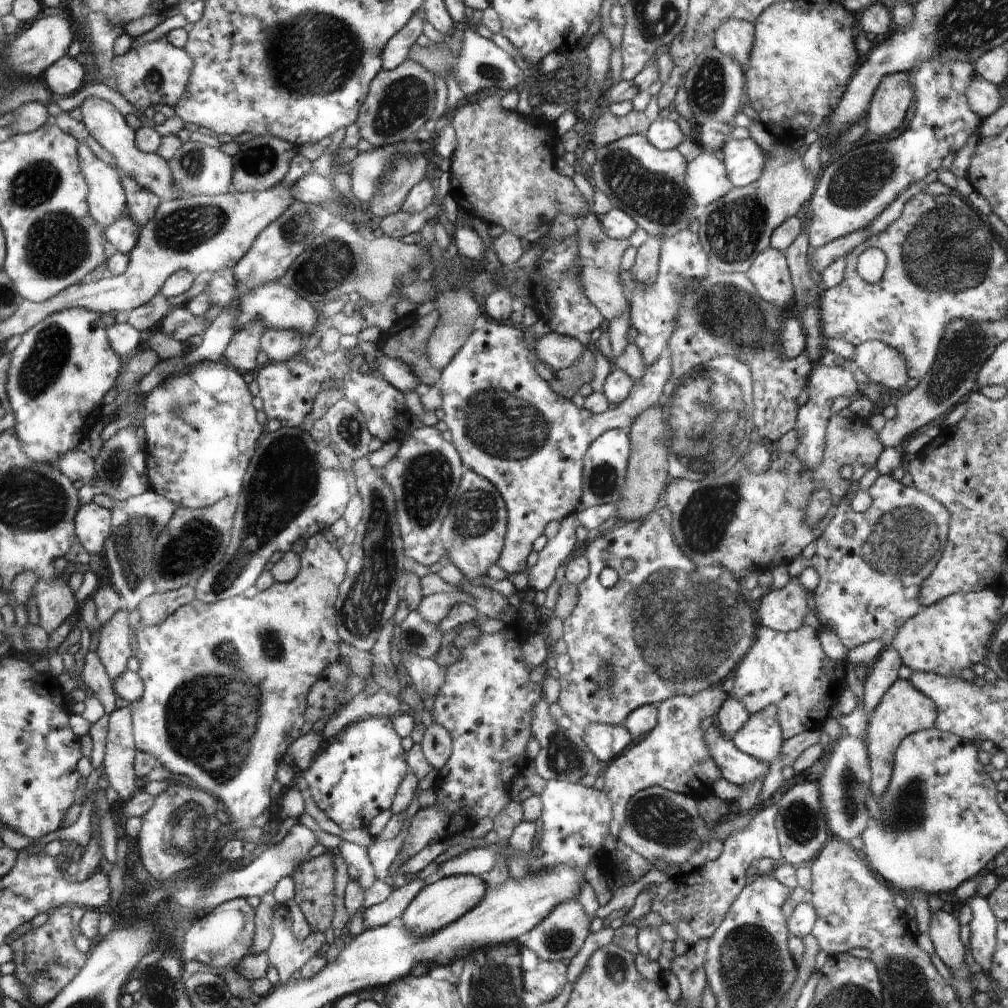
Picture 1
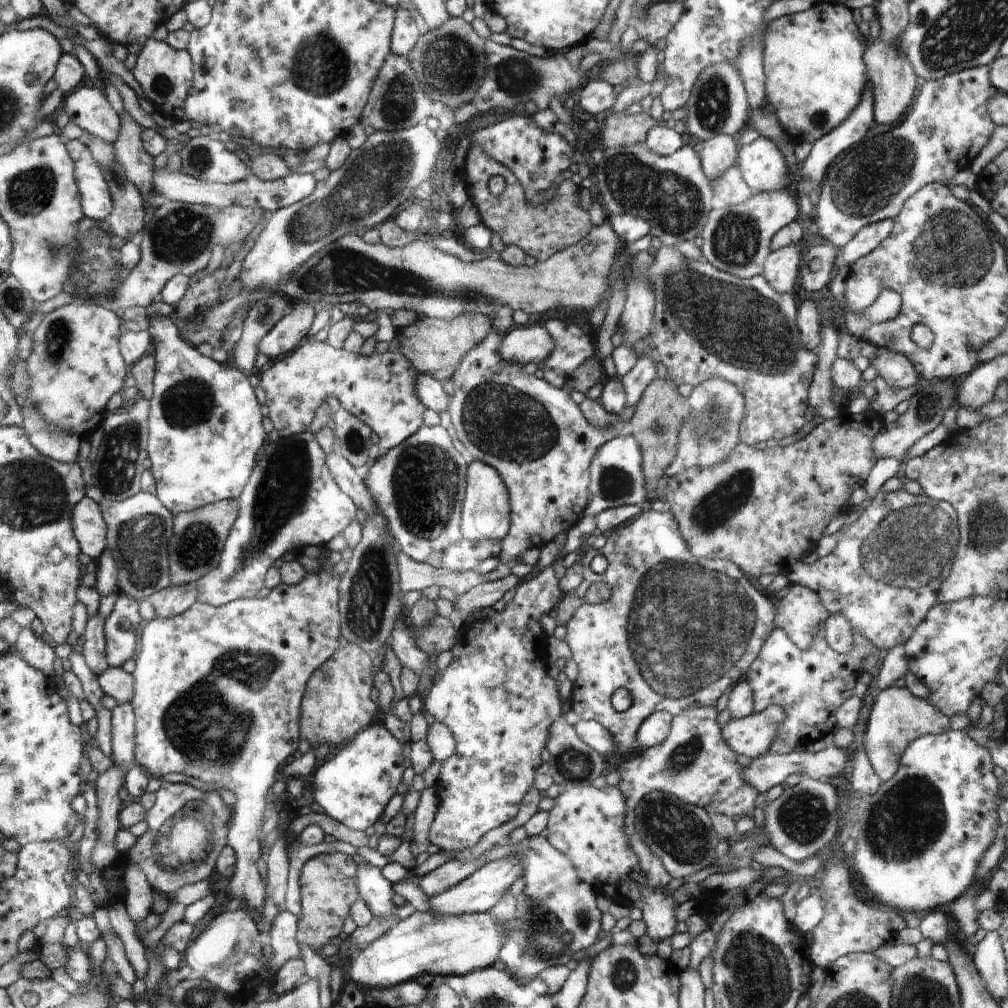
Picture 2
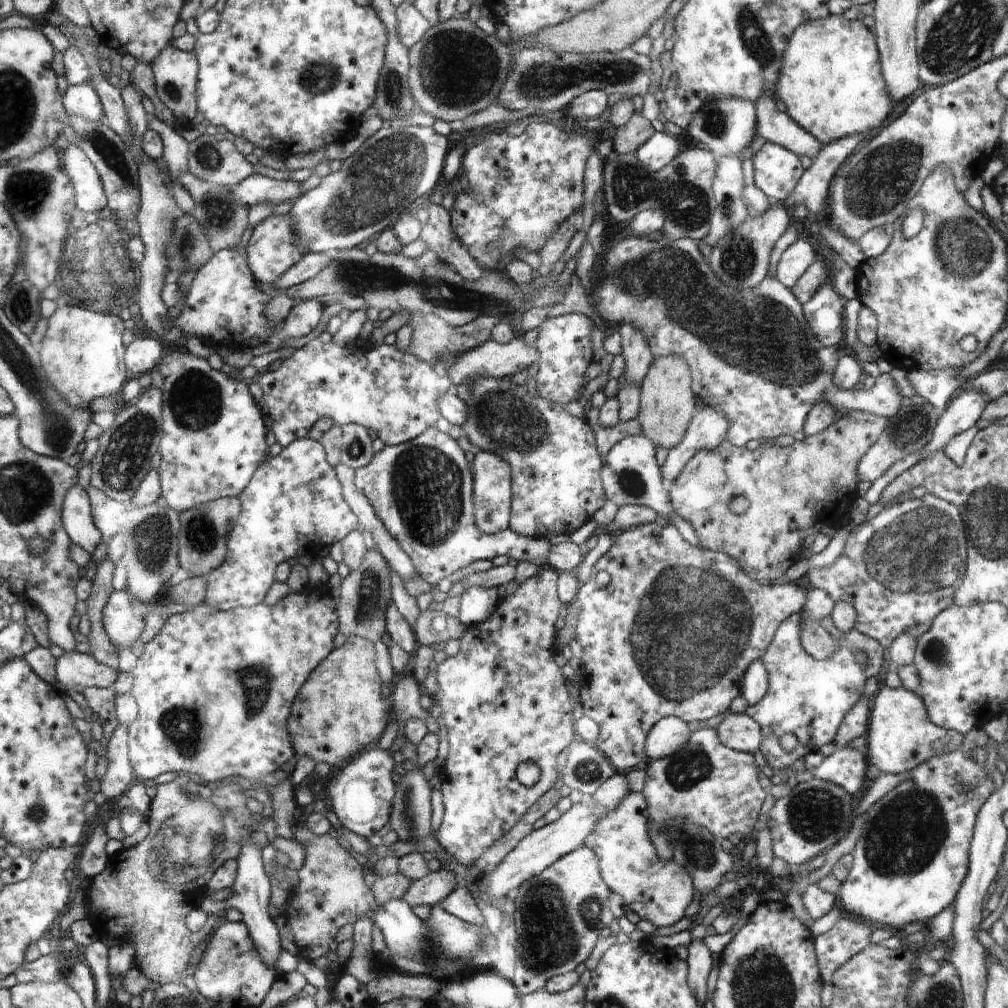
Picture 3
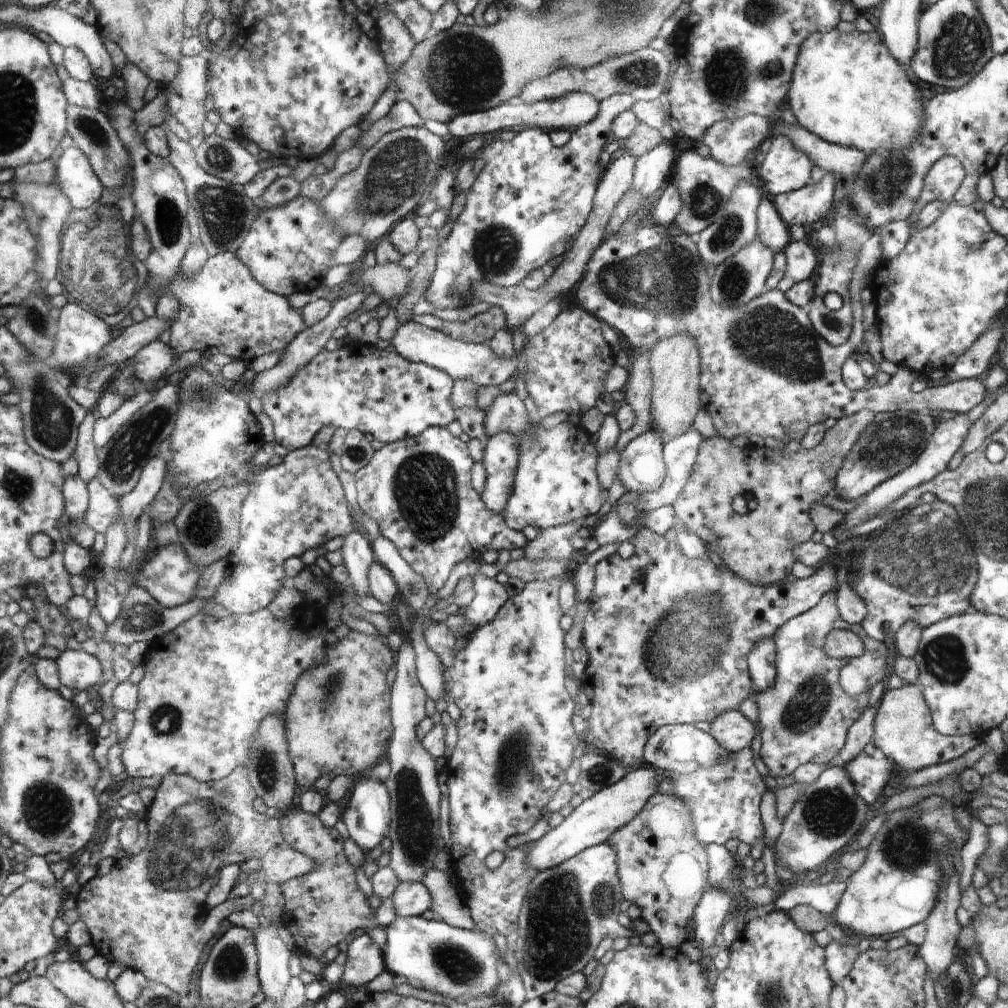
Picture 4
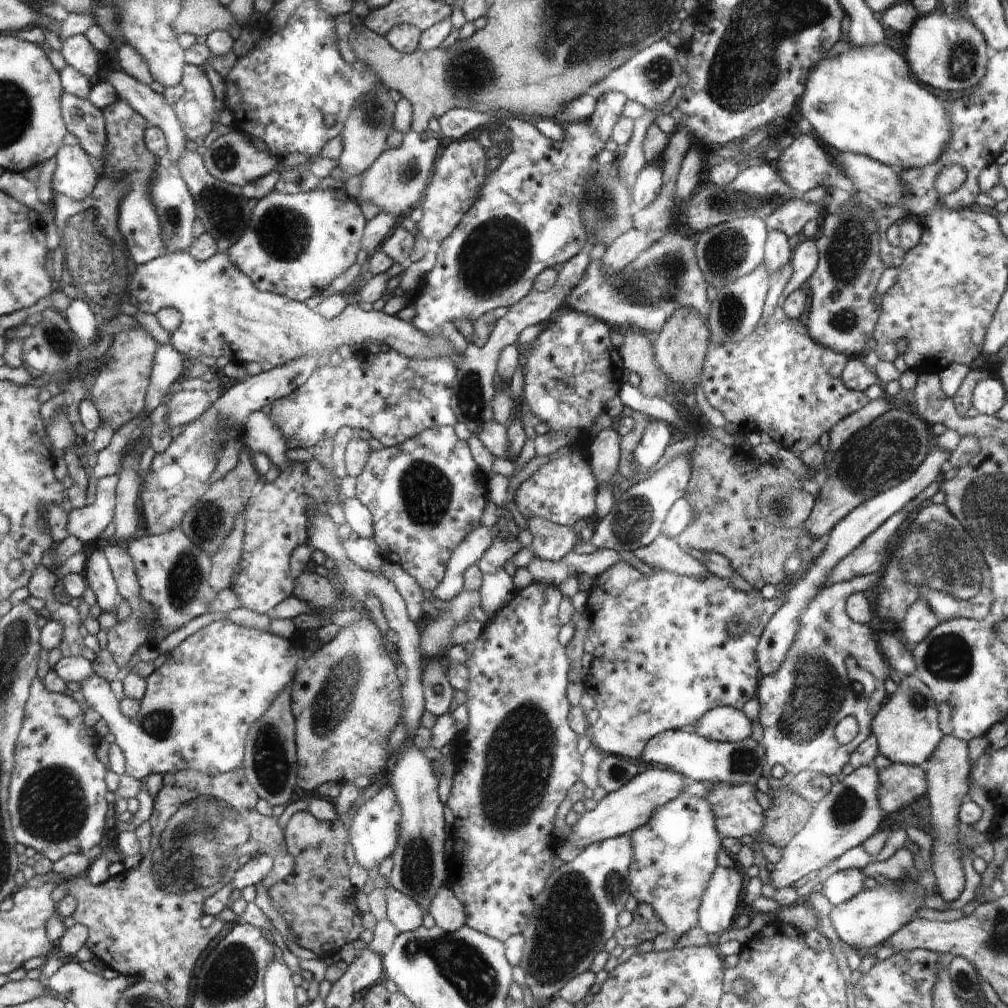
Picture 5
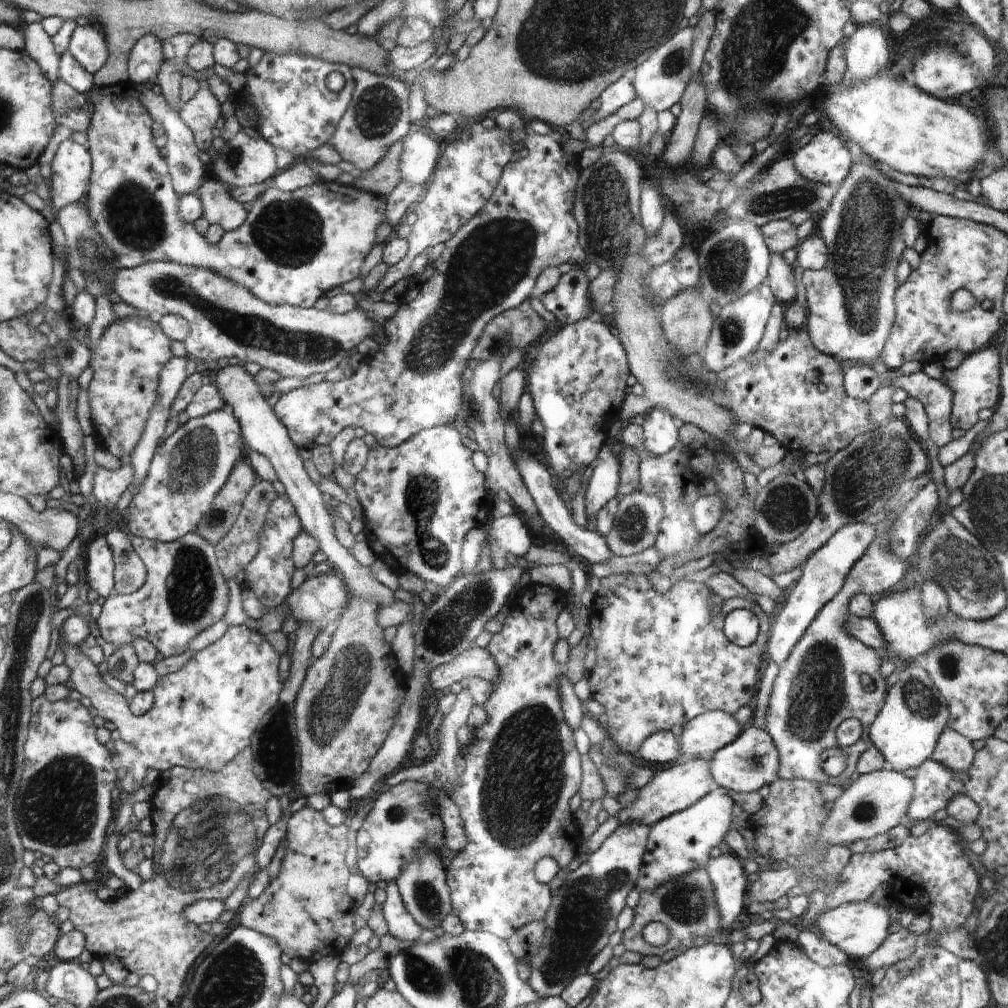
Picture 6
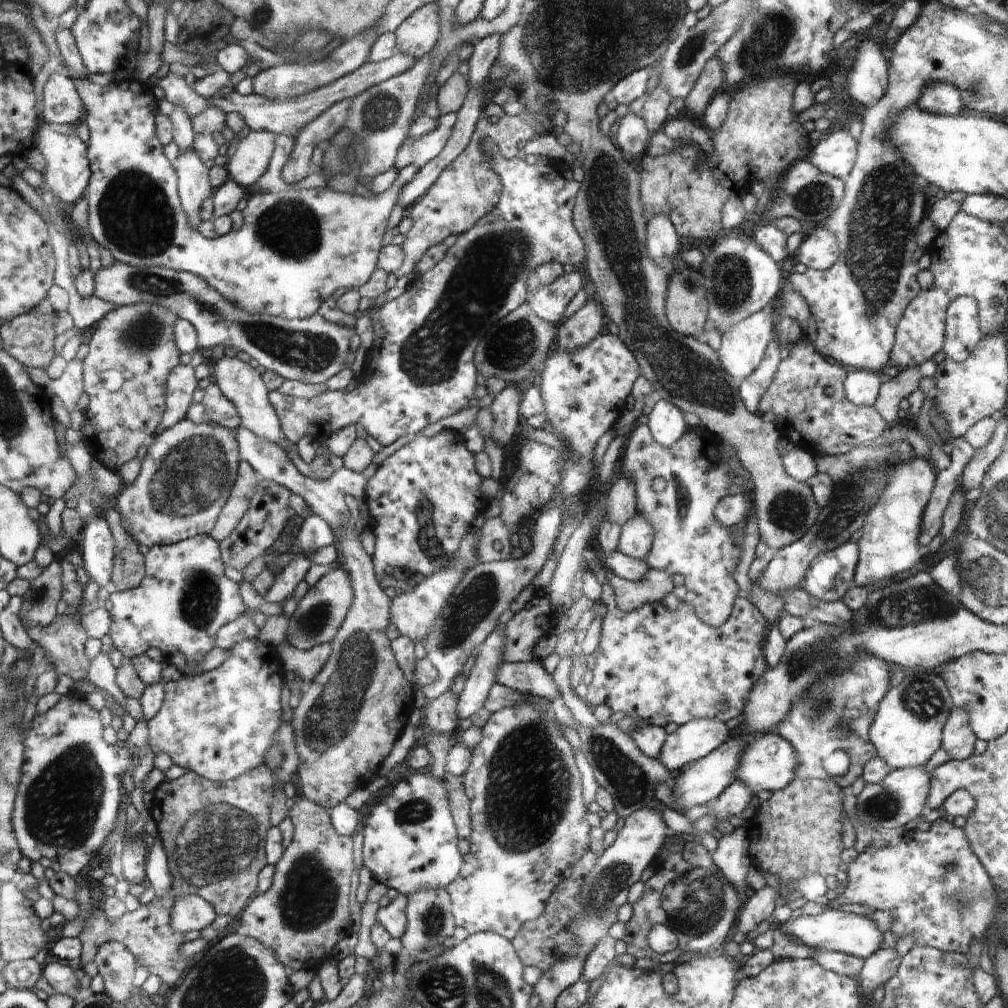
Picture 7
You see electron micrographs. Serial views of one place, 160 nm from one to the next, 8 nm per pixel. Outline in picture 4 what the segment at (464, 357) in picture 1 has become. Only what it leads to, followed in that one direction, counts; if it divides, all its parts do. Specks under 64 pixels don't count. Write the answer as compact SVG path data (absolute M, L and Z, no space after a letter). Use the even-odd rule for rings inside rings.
M516 393L494 397L492 406L485 412L485 427L487 435L510 431L519 438L520 456L518 472L515 473L514 490L502 512L506 523L512 530L522 531L526 526L534 528L551 529L576 519L598 514L602 504L608 498L597 477L598 452L595 444L590 440L590 434L580 425L567 427L565 423L559 424L550 430L545 430L540 423L528 417L524 401Z

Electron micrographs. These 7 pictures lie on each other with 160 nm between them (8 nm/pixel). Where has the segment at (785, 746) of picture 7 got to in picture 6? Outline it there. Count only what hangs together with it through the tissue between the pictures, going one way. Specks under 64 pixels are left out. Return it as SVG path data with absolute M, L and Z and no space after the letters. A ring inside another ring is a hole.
M747 724L738 738L728 746L717 750L711 760L711 773L718 787L737 793L753 793L764 784L771 785L779 778L779 754L772 737L764 730Z

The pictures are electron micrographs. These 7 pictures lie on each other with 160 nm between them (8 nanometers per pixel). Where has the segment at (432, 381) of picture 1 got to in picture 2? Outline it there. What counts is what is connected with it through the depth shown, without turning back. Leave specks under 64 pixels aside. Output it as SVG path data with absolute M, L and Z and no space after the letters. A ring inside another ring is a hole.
M466 313L451 321L439 318L418 318L414 324L398 330L401 353L412 363L418 374L430 375L440 382L451 379L458 370L467 352L476 348L493 330L489 316L480 313Z

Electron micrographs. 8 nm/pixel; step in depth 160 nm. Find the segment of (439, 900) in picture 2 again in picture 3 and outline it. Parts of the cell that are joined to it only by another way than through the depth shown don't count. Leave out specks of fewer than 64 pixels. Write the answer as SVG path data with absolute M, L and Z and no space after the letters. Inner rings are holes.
M615 773L594 794L584 796L580 803L574 803L566 814L562 813L561 818L524 836L516 844L516 848L504 856L504 860L500 862L499 866L496 866L496 870L492 870L480 879L480 881L483 881L484 886L482 886L482 890L478 891L482 892L479 896L484 896L488 902L499 901L500 898L506 897L510 891L519 889L530 878L541 874L548 866L557 862L558 858L564 857L564 854L583 847L584 840L596 828L598 820L606 812L612 812L622 802L622 798L626 798L626 794L630 794L630 792L626 776Z

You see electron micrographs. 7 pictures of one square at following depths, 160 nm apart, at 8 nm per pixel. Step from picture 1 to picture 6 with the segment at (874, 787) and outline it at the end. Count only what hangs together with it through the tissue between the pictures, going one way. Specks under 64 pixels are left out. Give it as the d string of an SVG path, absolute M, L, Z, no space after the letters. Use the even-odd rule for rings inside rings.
M910 664L902 672L898 672L899 680L889 688L882 705L882 710L869 726L869 737L873 745L880 750L885 760L892 765L894 771L903 773L907 768L918 768L924 761L932 758L940 733L946 728L949 710L948 703L941 692L933 684L928 671L919 664Z

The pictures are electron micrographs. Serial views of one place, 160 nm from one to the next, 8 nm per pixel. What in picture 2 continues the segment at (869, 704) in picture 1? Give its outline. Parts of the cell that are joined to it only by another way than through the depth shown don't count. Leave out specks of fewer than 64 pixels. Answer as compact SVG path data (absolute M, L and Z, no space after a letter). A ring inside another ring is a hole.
M893 646L880 660L879 673L874 677L876 690L881 691L891 686L894 680L903 678L909 671L909 662L905 653L905 646Z

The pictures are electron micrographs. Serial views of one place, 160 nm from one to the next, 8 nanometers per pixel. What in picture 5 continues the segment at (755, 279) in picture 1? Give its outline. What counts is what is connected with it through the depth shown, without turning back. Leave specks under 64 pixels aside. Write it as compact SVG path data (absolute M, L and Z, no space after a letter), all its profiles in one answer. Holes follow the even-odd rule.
M802 239L797 249L793 251L791 265L793 273L784 287L782 299L792 294L796 289L803 288L810 275L816 270L819 252L814 239Z

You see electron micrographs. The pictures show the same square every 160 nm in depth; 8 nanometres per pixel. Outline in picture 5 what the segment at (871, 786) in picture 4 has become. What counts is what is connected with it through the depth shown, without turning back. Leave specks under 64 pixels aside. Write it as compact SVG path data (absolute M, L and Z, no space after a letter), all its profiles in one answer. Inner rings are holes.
M893 763L878 774L879 803L886 815L927 796L927 778L922 766Z

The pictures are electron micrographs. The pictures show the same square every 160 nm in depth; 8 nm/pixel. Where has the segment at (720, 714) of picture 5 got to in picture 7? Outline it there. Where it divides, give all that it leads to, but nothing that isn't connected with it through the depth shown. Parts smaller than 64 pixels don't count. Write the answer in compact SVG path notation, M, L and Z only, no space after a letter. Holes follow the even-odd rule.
M694 719L667 734L660 750L660 762L671 772L679 773L730 738L730 729L718 719Z

